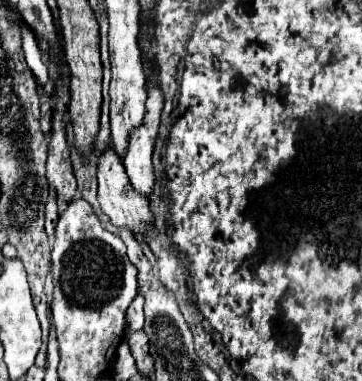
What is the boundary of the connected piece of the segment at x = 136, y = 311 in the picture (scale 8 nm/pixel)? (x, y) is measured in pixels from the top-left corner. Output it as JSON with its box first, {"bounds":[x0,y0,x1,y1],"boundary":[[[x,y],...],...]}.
{"bounds":[127,294,145,330],"boundary":[[[139,294],[129,310],[127,310],[127,330],[143,330],[145,326],[145,318],[143,318],[143,296]]]}

